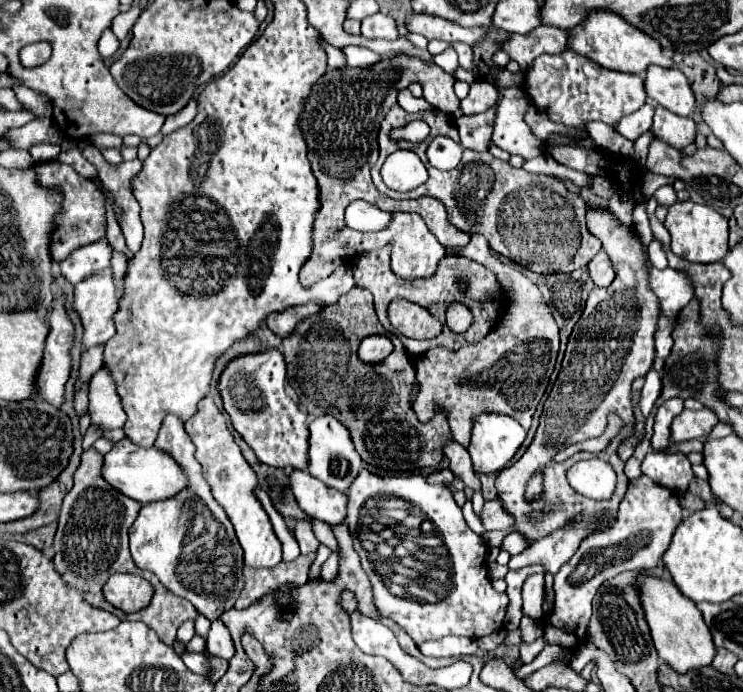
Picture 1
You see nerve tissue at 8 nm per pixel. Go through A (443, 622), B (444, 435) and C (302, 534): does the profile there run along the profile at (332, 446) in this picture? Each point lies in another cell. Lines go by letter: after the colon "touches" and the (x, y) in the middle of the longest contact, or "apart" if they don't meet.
A: touches (355, 478)
B: touches (347, 431)
C: apart

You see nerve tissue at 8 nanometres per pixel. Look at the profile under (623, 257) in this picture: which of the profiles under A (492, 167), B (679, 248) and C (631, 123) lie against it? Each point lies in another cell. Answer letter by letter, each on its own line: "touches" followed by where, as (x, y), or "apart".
A: touches (590, 229)
B: apart
C: apart

